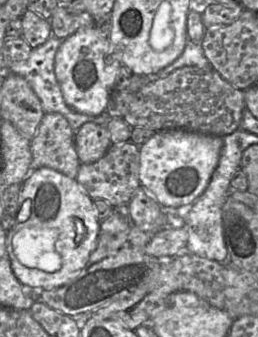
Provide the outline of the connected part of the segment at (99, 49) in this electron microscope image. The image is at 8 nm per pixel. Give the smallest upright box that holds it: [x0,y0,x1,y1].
[55,26,121,116]

